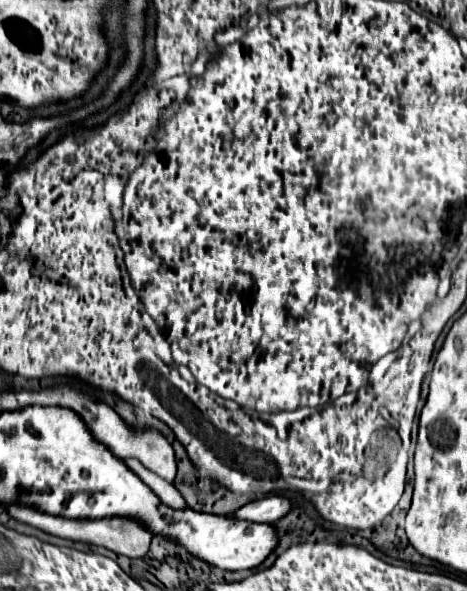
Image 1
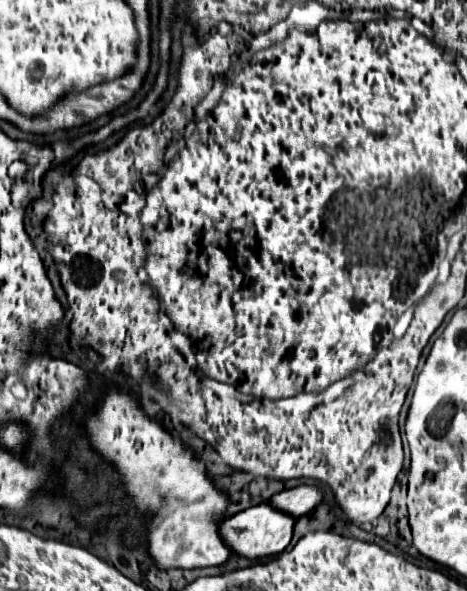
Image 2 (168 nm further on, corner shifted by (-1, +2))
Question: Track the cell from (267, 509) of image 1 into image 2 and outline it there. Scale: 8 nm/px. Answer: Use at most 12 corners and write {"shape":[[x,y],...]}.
{"shape":[[296,486],[272,496],[270,504],[298,518],[324,498],[318,486]]}

